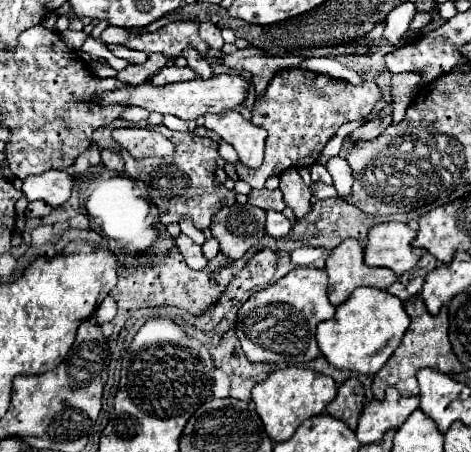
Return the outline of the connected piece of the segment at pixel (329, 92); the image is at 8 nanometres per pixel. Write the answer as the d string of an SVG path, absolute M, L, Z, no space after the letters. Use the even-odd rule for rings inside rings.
M307 69L277 71L265 93L257 95L251 111L251 121L269 133L265 143L265 159L257 169L237 169L239 179L247 181L253 189L263 189L269 177L281 175L285 169L315 165L323 147L337 133L337 129L345 123L367 119L379 99L381 91L371 81L353 85L349 81L331 79Z

